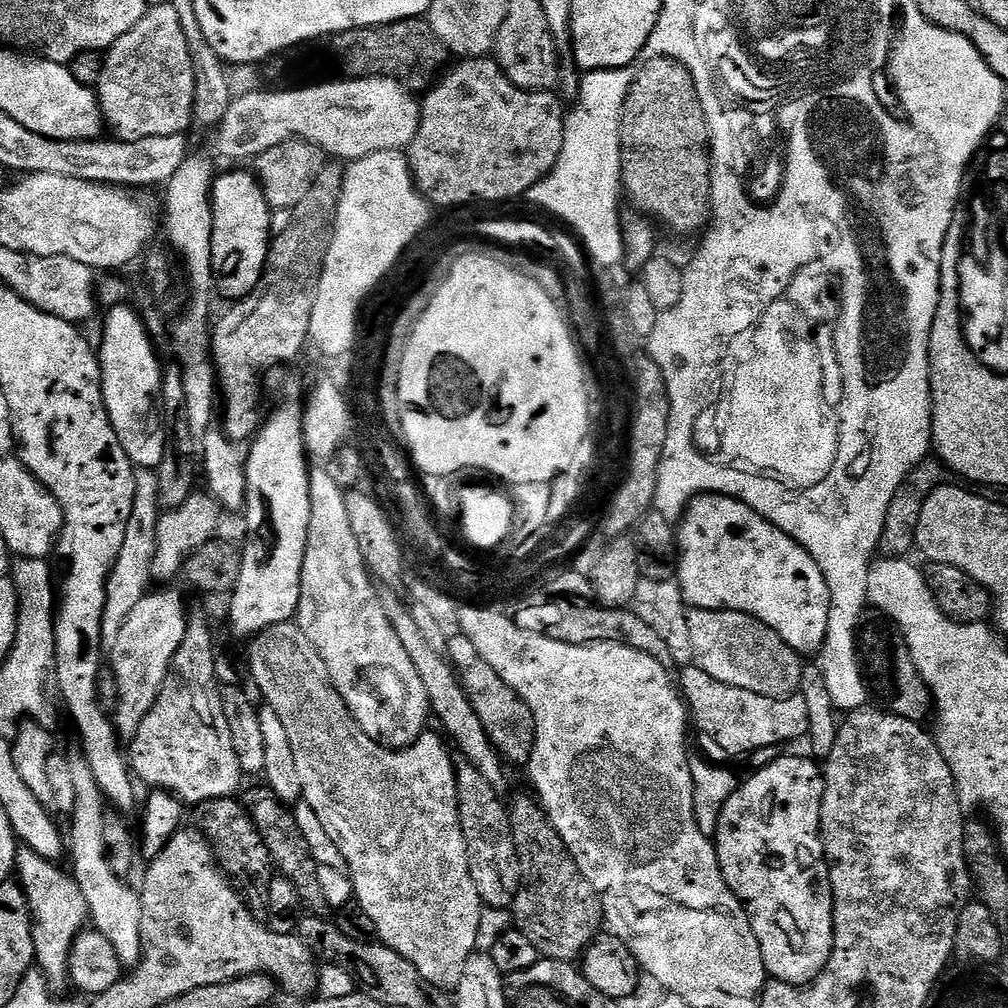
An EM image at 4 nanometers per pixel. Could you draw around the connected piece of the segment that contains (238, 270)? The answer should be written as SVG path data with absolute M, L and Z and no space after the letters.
M221 171L212 181L214 288L228 302L238 301L256 289L264 268L268 265L268 250L274 239L273 209L266 200L260 180L249 172Z

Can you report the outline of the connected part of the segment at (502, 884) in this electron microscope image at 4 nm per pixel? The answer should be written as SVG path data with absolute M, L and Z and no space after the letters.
M457 759L455 765L460 821L468 843L470 878L474 878L474 886L487 907L511 909L512 899L520 889L520 859L514 846L505 801L500 801L501 793L482 778L468 759Z

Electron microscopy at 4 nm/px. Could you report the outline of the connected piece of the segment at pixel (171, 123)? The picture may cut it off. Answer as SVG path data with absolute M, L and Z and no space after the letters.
M161 2L148 11L134 30L126 30L118 42L106 49L102 78L94 91L100 97L100 113L104 115L107 131L118 140L137 140L187 133L187 128L194 124L195 85L190 46L186 46L186 34L182 34L182 21L171 2Z

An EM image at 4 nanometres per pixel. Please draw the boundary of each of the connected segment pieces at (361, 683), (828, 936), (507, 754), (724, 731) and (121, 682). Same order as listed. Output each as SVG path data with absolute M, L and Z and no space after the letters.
M324 466L313 467L310 471L310 510L310 530L300 583L300 628L326 662L332 685L365 734L384 748L408 748L429 727L432 707L426 686L422 686L422 678L418 670L414 670L406 646L398 642L398 634L394 634L394 626L390 626L390 618L386 618L386 610L382 608L377 585L364 565L358 538L354 538L354 529L350 527L346 492L330 478Z
M782 754L777 760L771 760L764 767L755 769L748 781L737 787L735 794L726 802L722 810L722 818L718 818L714 843L716 857L720 863L720 869L724 875L724 881L730 886L732 893L740 899L744 905L750 926L754 930L754 938L758 938L758 946L762 950L762 962L764 971L773 980L782 984L795 984L807 986L822 974L822 970L828 965L829 958L834 955L834 917L832 915L832 883L828 877L829 863L824 859L824 837L820 835L820 811L822 810L822 798L824 797L824 773L821 765L815 759L804 756L788 756Z
M456 634L449 639L448 656L463 681L464 691L472 699L478 718L482 718L482 726L486 726L486 734L496 751L509 765L527 765L534 754L536 737L534 714L530 714L530 706L516 691L508 688L502 678L498 678L498 674L488 667L488 663L481 658L478 650L472 648L464 635Z
M688 666L678 676L678 688L690 713L694 736L700 739L700 748L705 757L713 762L732 762L739 756L751 757L763 748L784 746L787 740L807 737L808 711L806 702L799 694L775 700L738 686L726 686L718 678L710 678L706 670Z
M152 590L147 596L140 599L138 606L134 606L130 618L126 618L122 630L118 630L118 638L110 646L110 652L112 652L110 667L116 676L120 695L114 709L114 723L116 731L120 733L121 741L132 741L134 734L138 734L138 726L142 726L142 718L146 718L146 714L154 706L160 688L168 676L174 654L178 650L178 646L182 646L182 638L186 638L189 615L189 609L184 609L184 600L178 593Z

